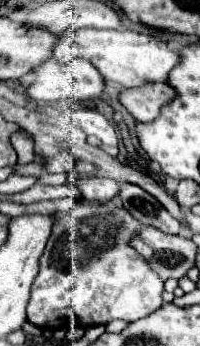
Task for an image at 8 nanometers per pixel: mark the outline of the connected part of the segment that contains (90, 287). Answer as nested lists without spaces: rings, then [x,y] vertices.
[[[73,203],[67,213],[63,213],[55,223],[49,243],[39,259],[39,275],[31,287],[31,299],[27,305],[27,321],[43,327],[55,329],[63,319],[75,317],[83,327],[107,325],[113,319],[137,321],[163,305],[163,281],[151,271],[151,267],[135,253],[129,239],[139,231],[139,221],[129,215],[121,205],[105,203],[101,207],[77,205]]]

